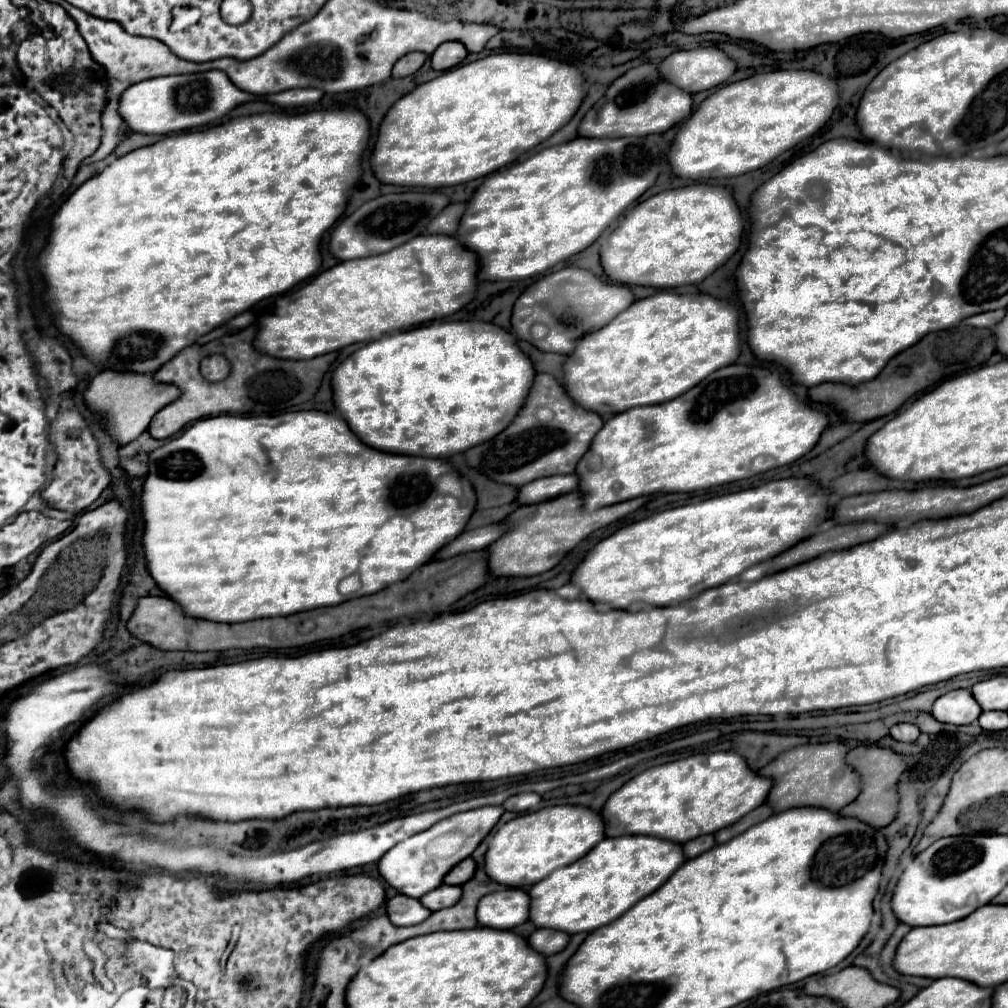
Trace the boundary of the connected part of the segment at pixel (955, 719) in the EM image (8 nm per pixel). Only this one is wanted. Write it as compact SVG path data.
M957 689L957 691L949 691L941 695L935 701L931 713L941 723L969 725L983 713L983 709L973 699L973 693L969 689Z

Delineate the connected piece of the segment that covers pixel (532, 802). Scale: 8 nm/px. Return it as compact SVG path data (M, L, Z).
M517 793L513 797L509 797L503 803L505 811L515 811L515 813L523 813L523 811L531 811L541 803L541 795L537 793Z

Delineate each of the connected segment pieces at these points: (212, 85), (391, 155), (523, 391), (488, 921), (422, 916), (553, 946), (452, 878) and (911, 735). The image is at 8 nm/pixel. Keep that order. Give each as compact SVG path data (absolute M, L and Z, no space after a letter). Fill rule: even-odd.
M211 69L191 75L153 77L149 81L135 83L121 95L119 111L131 131L149 133L149 135L167 135L175 131L209 125L221 119L223 115L227 115L233 107L253 99L255 97L251 93L235 87L223 71Z
M493 53L455 67L399 99L379 127L371 165L383 183L449 187L485 177L531 151L571 121L587 95L585 75L571 63L537 53Z
M467 319L467 321L435 321L423 327L415 327L409 331L399 331L393 335L385 335L369 345L365 345L363 349L355 351L353 355L349 355L333 373L333 401L337 411L341 413L343 419L347 419L349 427L353 427L353 433L357 437L361 437L363 443L369 443L369 447L379 447L381 451L389 451L389 453L403 453L403 455L421 455L421 457L439 457L439 459L449 459L455 453L463 453L469 447L475 447L477 443L485 443L493 437L497 437L501 431L505 431L505 427L509 427L513 423L513 419L517 417L517 413L521 411L521 407L525 405L525 399L533 387L533 379L535 379L535 367L531 357L517 345L515 335L507 329L503 329L501 325L495 325L491 321L475 321L475 319Z
M505 889L489 893L477 907L479 925L483 927L517 927L531 915L531 897L523 889Z
M395 895L387 901L387 913L389 919L397 925L417 925L423 923L433 911L427 909L419 899L407 897L407 895Z
M537 929L531 937L529 937L529 945L535 951L541 951L541 955L553 955L557 951L561 951L567 943L569 943L569 933L563 931L553 931L553 929Z
M467 857L457 867L453 867L453 871L449 871L449 875L445 875L445 883L461 885L461 883L467 883L473 875L475 875L475 861L473 861L473 857Z
M897 723L891 727L891 737L895 737L897 741L915 741L919 737L919 727L913 723Z

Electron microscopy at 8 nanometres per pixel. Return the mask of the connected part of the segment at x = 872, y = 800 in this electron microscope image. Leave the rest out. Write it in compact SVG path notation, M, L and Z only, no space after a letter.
M863 743L849 751L847 761L861 775L861 793L853 803L843 807L841 815L855 815L855 819L861 819L873 827L887 827L897 817L897 805L899 805L897 783L903 771L907 769L905 757L887 747L879 747L875 743Z

